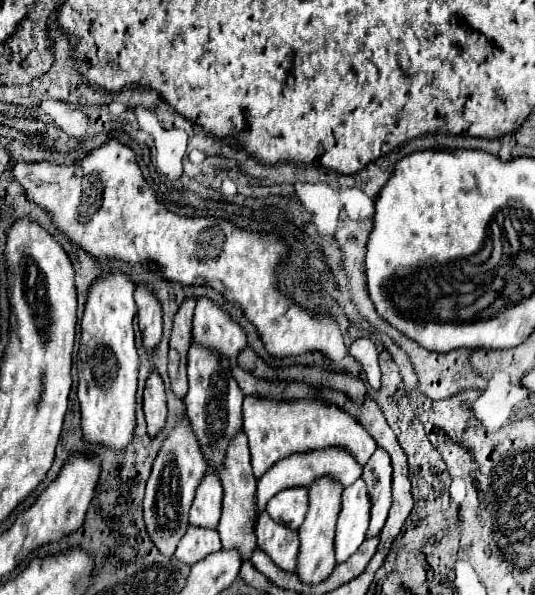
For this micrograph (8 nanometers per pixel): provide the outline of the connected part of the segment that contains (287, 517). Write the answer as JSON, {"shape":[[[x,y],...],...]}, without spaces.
{"shape":[[[288,488],[278,492],[266,506],[272,520],[288,526],[300,528],[308,512],[308,488]]]}

